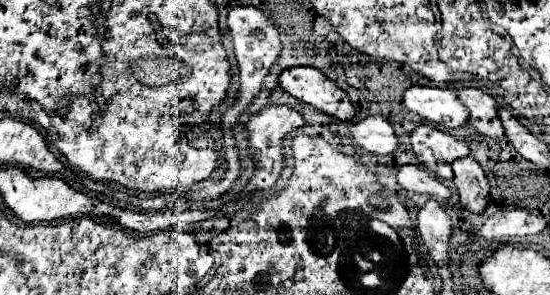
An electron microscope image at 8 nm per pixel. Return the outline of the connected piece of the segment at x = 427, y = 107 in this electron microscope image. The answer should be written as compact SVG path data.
M413 85L405 91L403 105L407 111L413 111L441 127L453 129L467 123L467 109L459 103L453 89Z

